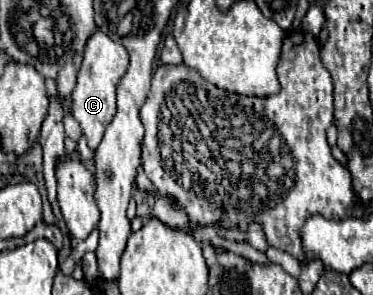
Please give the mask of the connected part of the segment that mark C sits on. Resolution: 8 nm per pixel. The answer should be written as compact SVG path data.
M97 30L85 46L85 54L83 54L83 66L77 74L77 86L71 94L73 100L73 118L81 124L81 130L87 138L87 144L91 150L95 150L103 138L103 130L111 124L111 118L115 116L117 110L117 100L115 100L115 92L117 86L121 82L121 78L125 76L129 68L129 54L123 46L119 46L117 42L113 42L107 34L103 34L101 30Z

